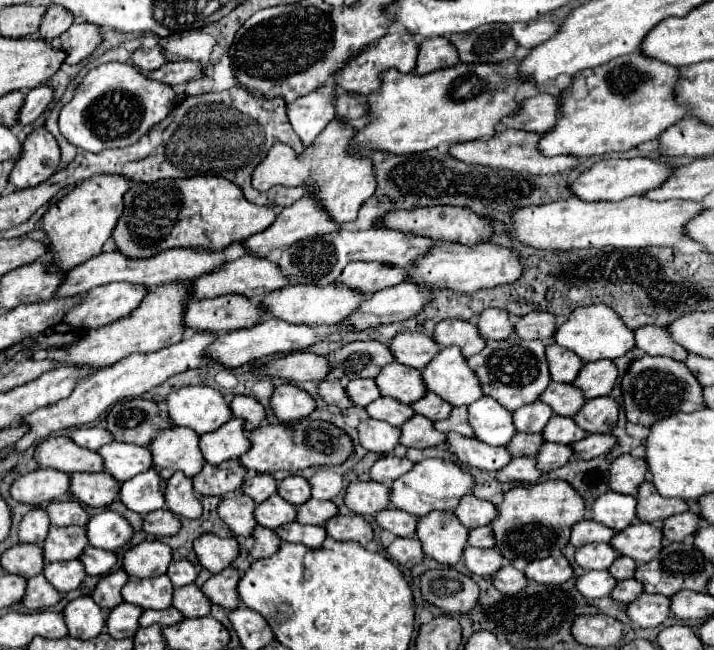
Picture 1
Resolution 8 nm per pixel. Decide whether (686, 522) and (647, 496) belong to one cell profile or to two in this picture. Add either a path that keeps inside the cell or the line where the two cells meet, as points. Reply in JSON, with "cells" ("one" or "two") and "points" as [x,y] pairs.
{"cells":"two","points":[[660,525],[666,519],[669,519],[672,515],[685,513],[688,510]]}

